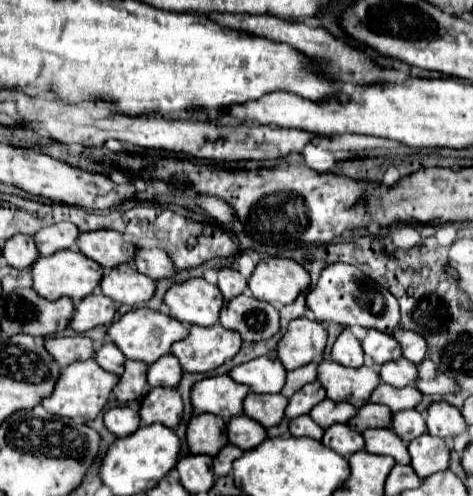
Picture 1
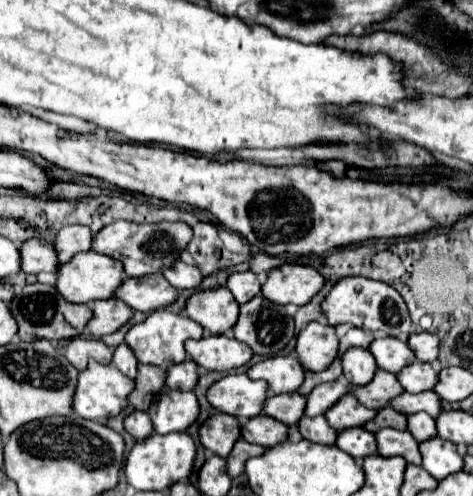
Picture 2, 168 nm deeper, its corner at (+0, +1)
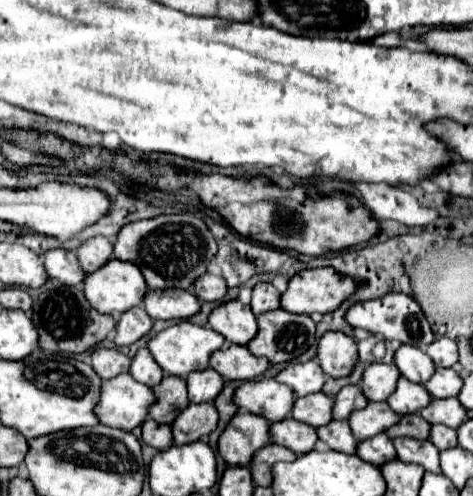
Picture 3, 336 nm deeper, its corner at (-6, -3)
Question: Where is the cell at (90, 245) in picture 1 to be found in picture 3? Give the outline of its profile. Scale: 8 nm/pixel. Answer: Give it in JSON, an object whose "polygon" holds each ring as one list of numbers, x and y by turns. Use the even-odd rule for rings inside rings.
{"polygon":[[164,214,164,216,150,218,150,220,130,222,118,232,118,238,114,242,114,256,118,260,134,262,142,270,150,290,156,290,156,288,160,288,160,290,162,288,190,288,192,282,200,274,206,272,206,266,210,264,214,254,216,254,216,242,214,242,212,234,208,232,204,220,200,216,194,216,194,214]]}

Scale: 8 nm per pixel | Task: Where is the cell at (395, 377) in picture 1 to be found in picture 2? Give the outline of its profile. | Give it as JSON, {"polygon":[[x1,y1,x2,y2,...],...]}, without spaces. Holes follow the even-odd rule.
{"polygon":[[414,360,410,366,402,368,396,376,400,378,400,384,404,386,404,390,412,394,434,390,438,382,438,370,432,364,420,362,420,360]]}

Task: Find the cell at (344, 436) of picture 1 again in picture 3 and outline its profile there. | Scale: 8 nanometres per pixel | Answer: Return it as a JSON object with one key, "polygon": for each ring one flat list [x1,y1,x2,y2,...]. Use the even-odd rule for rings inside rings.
{"polygon":[[376,434,374,438,368,438,366,442,358,444,356,456,360,456,362,460,374,466,382,466,386,460,390,462,396,458,396,450,392,446,392,440,386,434]]}

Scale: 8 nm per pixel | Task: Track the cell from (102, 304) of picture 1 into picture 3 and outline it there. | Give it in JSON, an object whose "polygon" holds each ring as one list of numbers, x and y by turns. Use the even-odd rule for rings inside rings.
{"polygon":[[134,306,134,310,126,310,126,314,120,314,120,318,116,320,114,344,128,346,148,334,150,328,150,316,144,312,142,306]]}

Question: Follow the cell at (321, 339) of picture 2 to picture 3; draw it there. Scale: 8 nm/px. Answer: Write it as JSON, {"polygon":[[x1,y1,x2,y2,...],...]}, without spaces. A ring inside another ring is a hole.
{"polygon":[[324,332,318,340,316,358,328,376,348,376,358,358,356,340,344,332]]}

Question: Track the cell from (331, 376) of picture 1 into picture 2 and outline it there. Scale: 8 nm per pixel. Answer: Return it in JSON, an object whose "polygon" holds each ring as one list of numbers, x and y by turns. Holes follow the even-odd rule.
{"polygon":[[378,370,374,380,368,386,360,386,360,388,352,386,352,394,356,394,360,398,360,402,364,402,364,406,368,406,372,410,380,410,380,408,388,406,390,400,400,396,402,392,404,392,404,388,400,386,396,374,386,372,386,370]]}

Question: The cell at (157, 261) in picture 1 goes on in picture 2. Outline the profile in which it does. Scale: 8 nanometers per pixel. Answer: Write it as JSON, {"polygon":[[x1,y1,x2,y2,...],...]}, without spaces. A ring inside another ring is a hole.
{"polygon":[[182,260,176,262,176,266,172,270,166,270,164,272,164,278,178,290,194,290,202,284,204,276,202,272,196,268,196,266,190,266,190,264,184,264]]}

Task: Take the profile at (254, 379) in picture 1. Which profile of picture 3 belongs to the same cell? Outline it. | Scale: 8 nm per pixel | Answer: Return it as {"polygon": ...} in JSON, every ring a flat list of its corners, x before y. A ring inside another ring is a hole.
{"polygon":[[310,360,303,364,298,361,292,361,288,363,284,370,280,370,274,376,274,380,290,386,296,396,308,396,308,394,320,392,324,382,326,382,326,378,328,376,322,372,317,360]]}

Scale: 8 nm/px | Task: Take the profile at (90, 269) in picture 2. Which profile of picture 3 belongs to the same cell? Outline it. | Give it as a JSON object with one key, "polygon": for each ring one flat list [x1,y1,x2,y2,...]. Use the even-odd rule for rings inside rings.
{"polygon":[[116,258,84,278,84,292,90,306,110,316,118,316,138,306,146,290,148,286,138,266]]}

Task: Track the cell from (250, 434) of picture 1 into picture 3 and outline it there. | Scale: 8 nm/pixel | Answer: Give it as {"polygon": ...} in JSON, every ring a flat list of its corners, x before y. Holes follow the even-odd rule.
{"polygon":[[284,418,270,426,270,438,274,444,284,446,296,454,306,454,314,448,318,436,312,426,296,422,294,418]]}

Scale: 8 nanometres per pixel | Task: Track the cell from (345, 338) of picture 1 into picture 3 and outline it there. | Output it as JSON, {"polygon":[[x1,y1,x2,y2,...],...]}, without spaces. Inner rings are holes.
{"polygon":[[372,362,362,374,362,392,372,402,384,402,396,388,398,368,394,364]]}

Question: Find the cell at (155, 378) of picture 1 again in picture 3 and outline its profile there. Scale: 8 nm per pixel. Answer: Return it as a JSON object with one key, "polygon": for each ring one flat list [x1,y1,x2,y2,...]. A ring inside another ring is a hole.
{"polygon":[[206,368,206,370,200,370,200,372,188,374,186,384,188,384,190,402,200,404,200,402,212,402,218,396,218,392,222,390,224,380,216,370]]}

